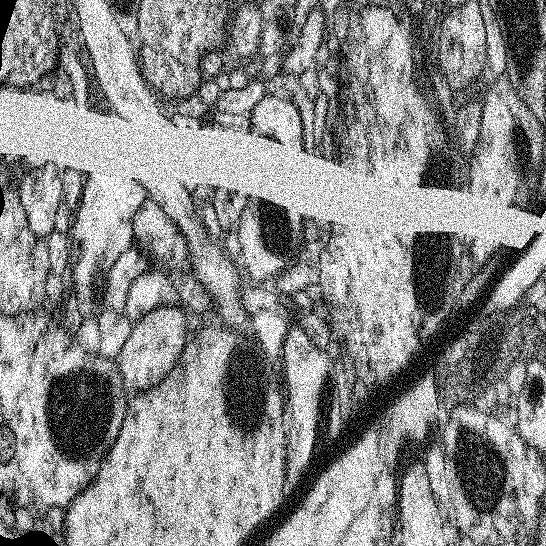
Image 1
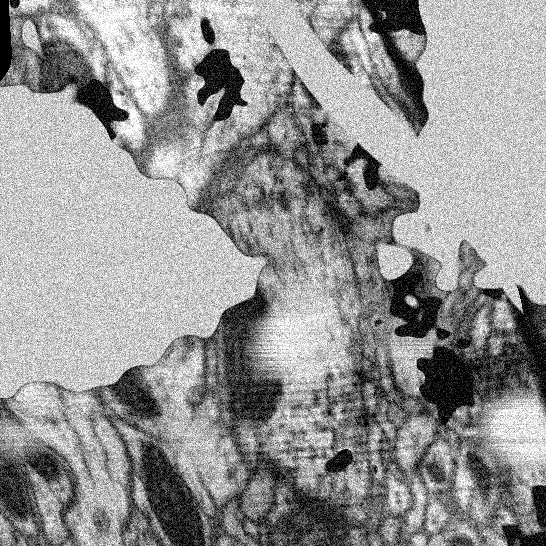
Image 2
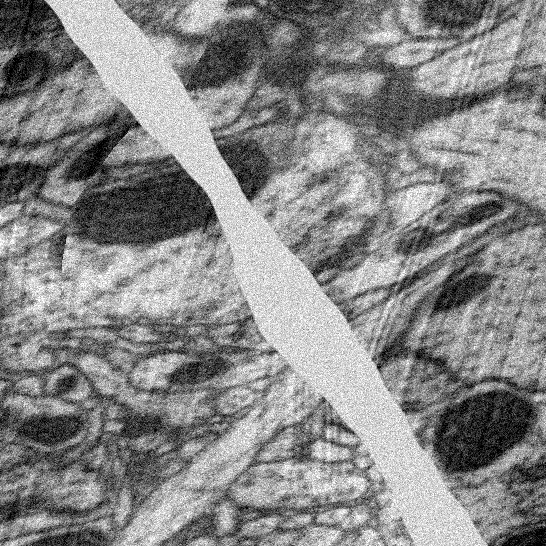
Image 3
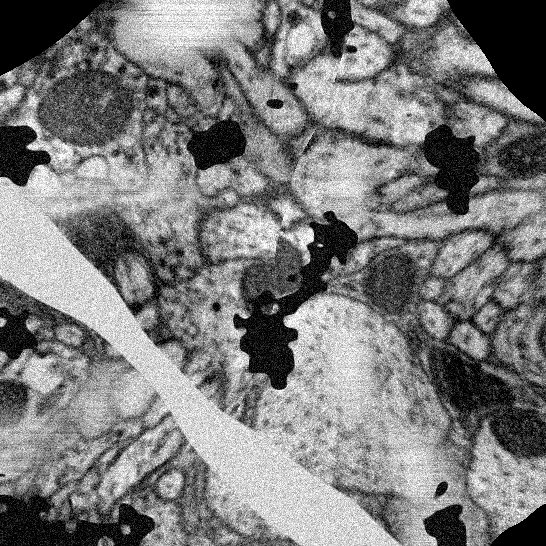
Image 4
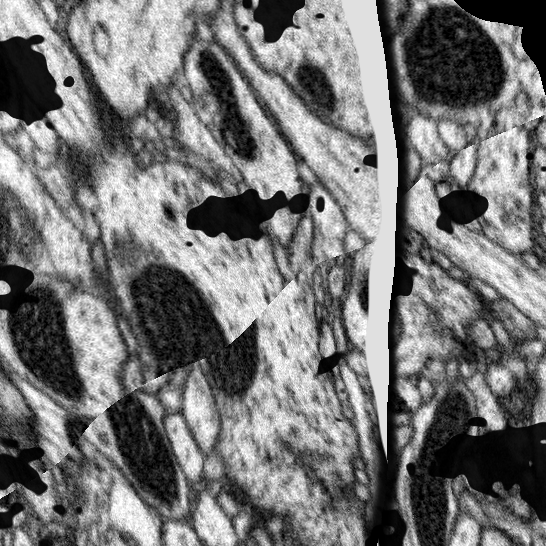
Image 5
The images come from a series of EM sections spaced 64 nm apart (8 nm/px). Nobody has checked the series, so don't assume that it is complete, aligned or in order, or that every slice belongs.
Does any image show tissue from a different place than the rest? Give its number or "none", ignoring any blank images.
4

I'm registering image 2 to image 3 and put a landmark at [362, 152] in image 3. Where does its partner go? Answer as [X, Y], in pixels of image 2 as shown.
[230, 173]

